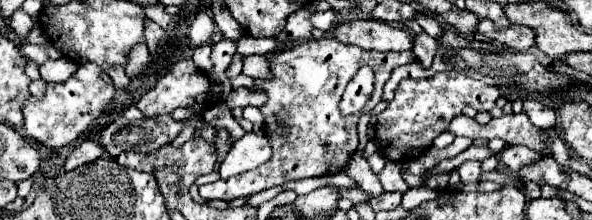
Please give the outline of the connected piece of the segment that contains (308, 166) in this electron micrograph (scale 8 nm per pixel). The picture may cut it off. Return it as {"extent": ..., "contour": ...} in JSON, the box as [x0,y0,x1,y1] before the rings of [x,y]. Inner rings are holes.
{"extent":[200,38,412,202],"contour":[[[310,38],[292,48],[268,54],[272,78],[256,78],[250,90],[268,94],[268,102],[260,106],[260,112],[264,116],[264,136],[270,140],[272,146],[272,158],[250,172],[226,180],[220,178],[212,184],[200,186],[200,196],[204,200],[218,198],[230,202],[238,196],[252,196],[260,190],[290,180],[342,172],[358,148],[358,118],[370,112],[370,108],[366,106],[360,114],[354,116],[340,114],[338,104],[342,100],[346,84],[352,80],[362,64],[368,64],[372,70],[376,70],[376,102],[380,102],[382,88],[392,70],[412,60],[412,52],[366,52],[362,48],[346,46],[336,38]]]}

